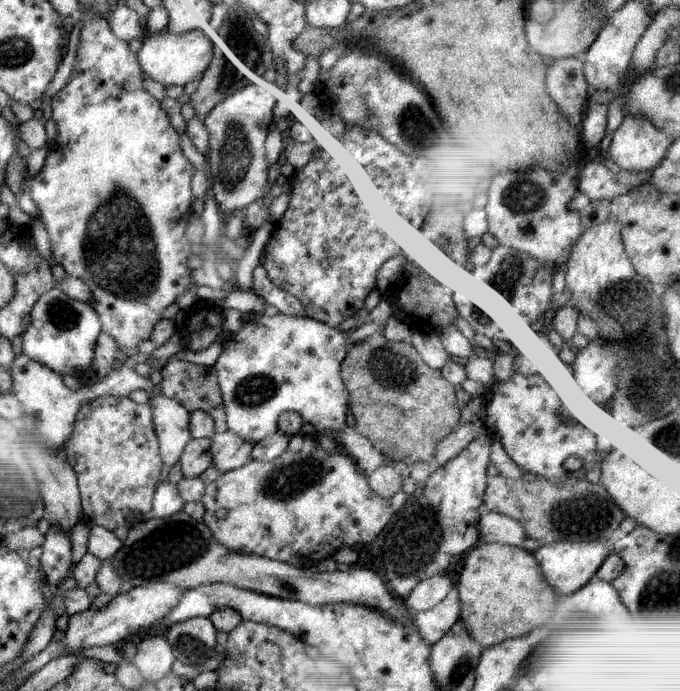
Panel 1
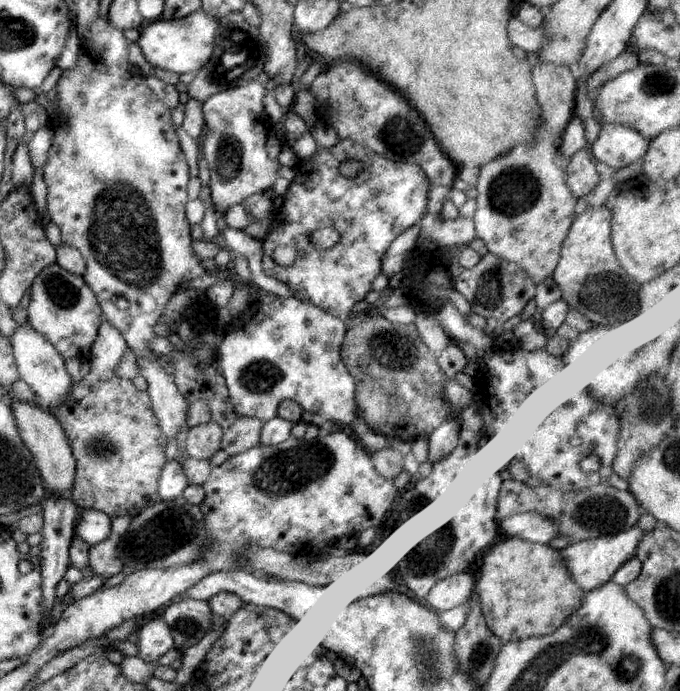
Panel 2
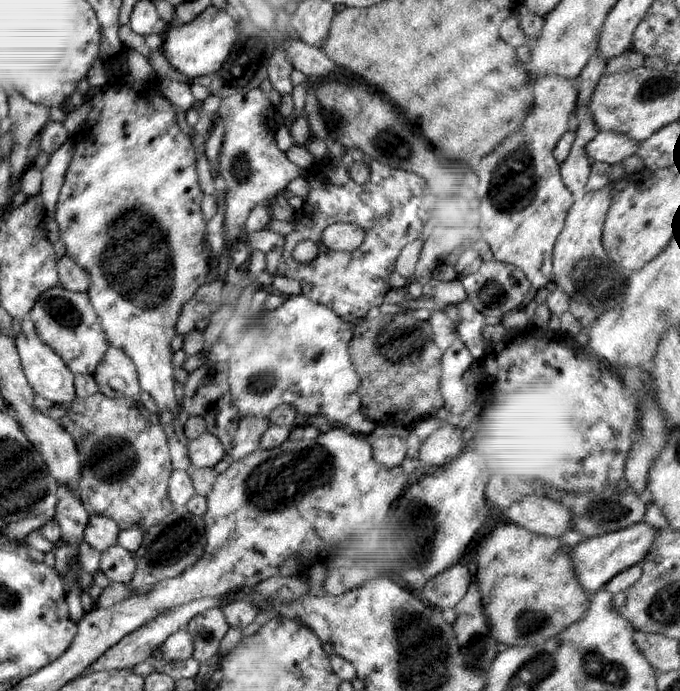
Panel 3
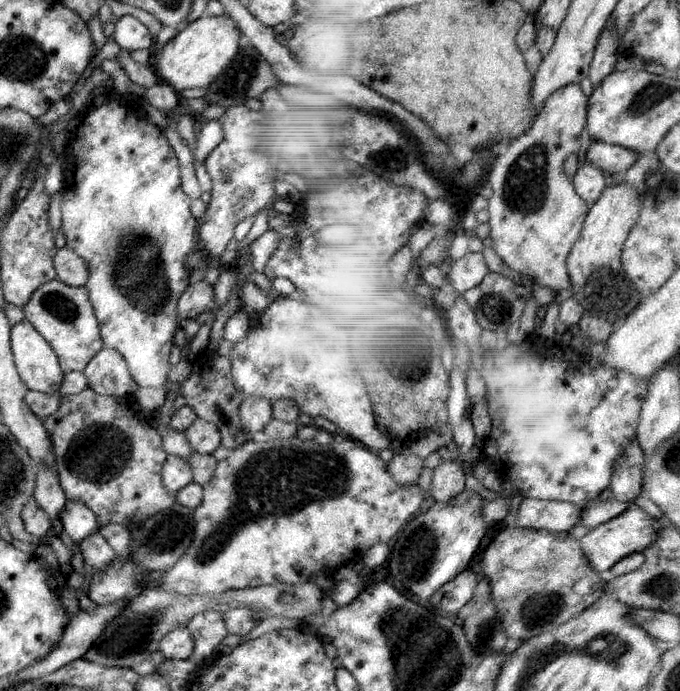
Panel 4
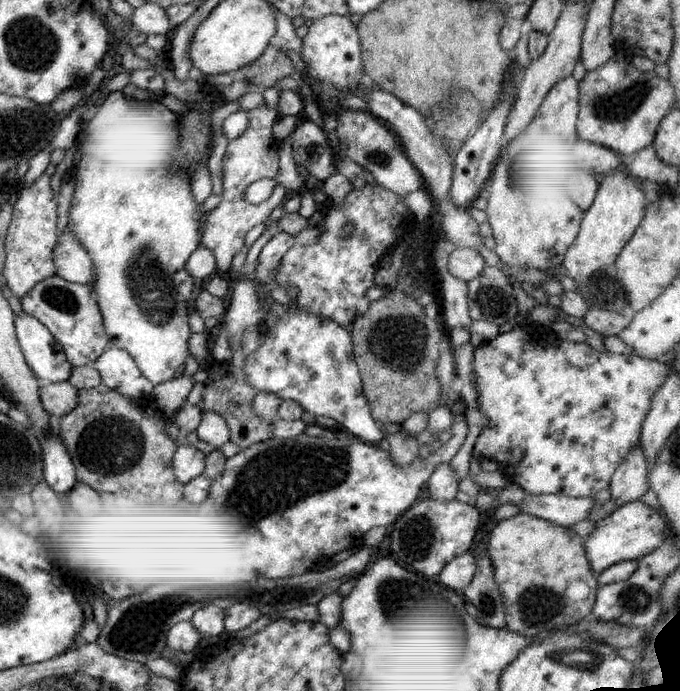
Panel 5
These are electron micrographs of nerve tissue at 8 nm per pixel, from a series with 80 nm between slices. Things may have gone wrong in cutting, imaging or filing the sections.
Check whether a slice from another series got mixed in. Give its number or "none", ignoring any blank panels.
none

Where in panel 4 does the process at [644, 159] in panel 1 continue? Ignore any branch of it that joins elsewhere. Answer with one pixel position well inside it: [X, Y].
[614, 159]

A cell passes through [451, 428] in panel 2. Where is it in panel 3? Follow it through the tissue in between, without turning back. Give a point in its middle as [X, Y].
[442, 446]

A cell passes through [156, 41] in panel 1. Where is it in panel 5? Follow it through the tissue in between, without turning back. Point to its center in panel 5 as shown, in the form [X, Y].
[232, 36]

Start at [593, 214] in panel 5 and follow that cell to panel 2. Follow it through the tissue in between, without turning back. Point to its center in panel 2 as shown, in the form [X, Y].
[586, 273]

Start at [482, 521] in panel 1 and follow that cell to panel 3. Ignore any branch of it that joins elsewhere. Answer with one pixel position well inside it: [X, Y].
[540, 514]

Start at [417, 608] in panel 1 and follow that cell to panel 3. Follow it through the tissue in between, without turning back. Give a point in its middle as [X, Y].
[444, 591]

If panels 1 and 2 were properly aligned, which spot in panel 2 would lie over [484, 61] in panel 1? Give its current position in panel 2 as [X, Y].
[469, 64]

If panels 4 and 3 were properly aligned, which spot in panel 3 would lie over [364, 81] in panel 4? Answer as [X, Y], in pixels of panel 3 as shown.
[349, 65]

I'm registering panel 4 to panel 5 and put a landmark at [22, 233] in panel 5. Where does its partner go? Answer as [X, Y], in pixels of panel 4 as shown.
[22, 236]

